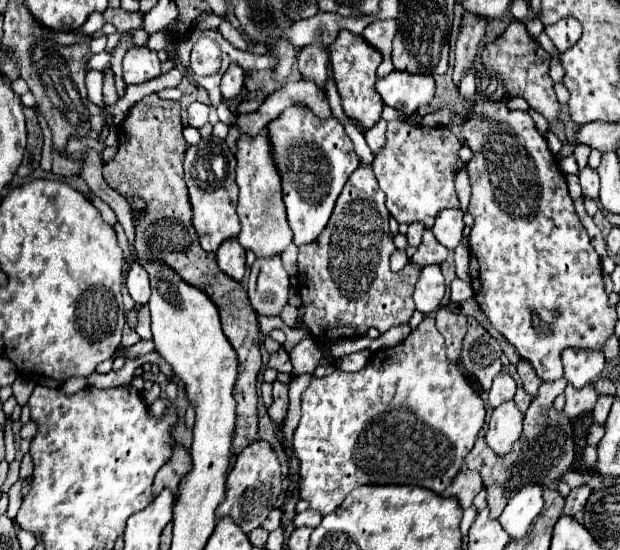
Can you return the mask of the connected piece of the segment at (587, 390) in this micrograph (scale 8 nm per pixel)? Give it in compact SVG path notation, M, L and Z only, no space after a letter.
M566 386L566 408L564 408L564 414L568 414L570 420L578 418L578 416L584 416L584 414L590 414L596 400L598 400L598 394L592 390L592 386L584 386L580 390L576 390L574 386Z

